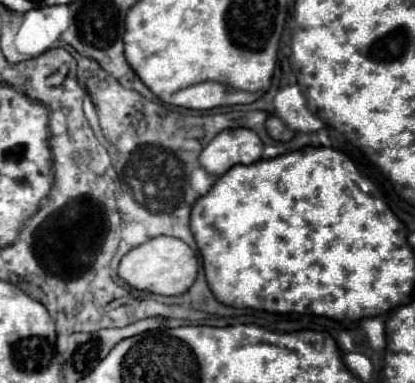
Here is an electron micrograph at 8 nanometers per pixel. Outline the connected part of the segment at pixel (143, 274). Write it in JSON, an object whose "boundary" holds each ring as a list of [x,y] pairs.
{"boundary":[[[157,236],[129,250],[121,258],[117,274],[125,284],[129,284],[135,290],[161,294],[161,296],[179,296],[191,288],[197,276],[197,268],[199,268],[197,256],[183,240],[171,236]]]}

